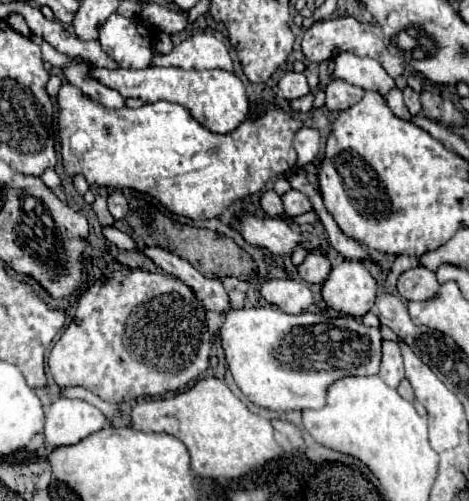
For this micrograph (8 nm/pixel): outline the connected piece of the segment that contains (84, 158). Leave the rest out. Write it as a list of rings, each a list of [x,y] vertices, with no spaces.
[[[71,83],[61,85],[57,107],[63,169],[69,177],[83,175],[91,187],[135,189],[139,193],[153,195],[169,211],[191,219],[211,219],[221,215],[229,203],[259,193],[269,179],[293,169],[297,161],[293,151],[293,133],[297,133],[301,123],[281,109],[265,107],[265,113],[259,119],[247,119],[233,133],[219,135],[201,127],[191,113],[177,103],[157,101],[147,103],[141,109],[107,109]]]

